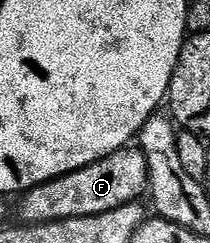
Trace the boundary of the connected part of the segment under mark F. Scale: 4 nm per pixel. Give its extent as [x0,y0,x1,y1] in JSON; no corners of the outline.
[20,148,151,225]

